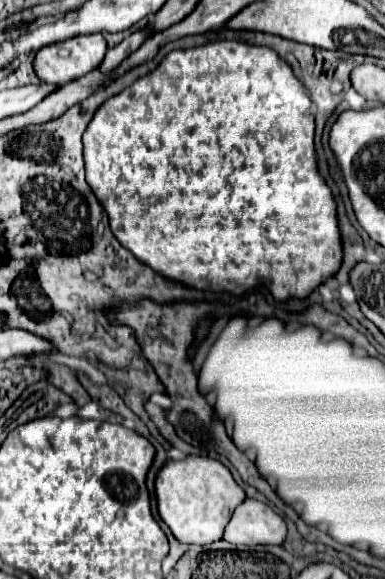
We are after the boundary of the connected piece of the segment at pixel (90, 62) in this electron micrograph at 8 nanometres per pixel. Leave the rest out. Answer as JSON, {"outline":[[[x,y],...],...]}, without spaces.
{"outline":[[[91,33],[91,35],[77,35],[73,39],[61,41],[61,43],[51,43],[41,47],[35,53],[33,59],[33,71],[35,75],[49,85],[65,85],[73,79],[79,79],[81,75],[87,75],[89,71],[93,71],[95,67],[99,67],[101,59],[105,57],[107,51],[107,43],[103,39],[101,33]]]}

